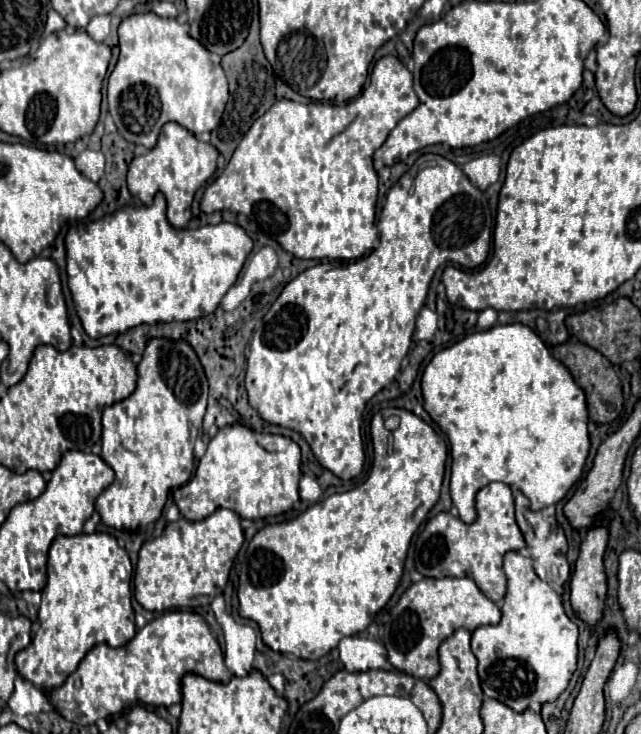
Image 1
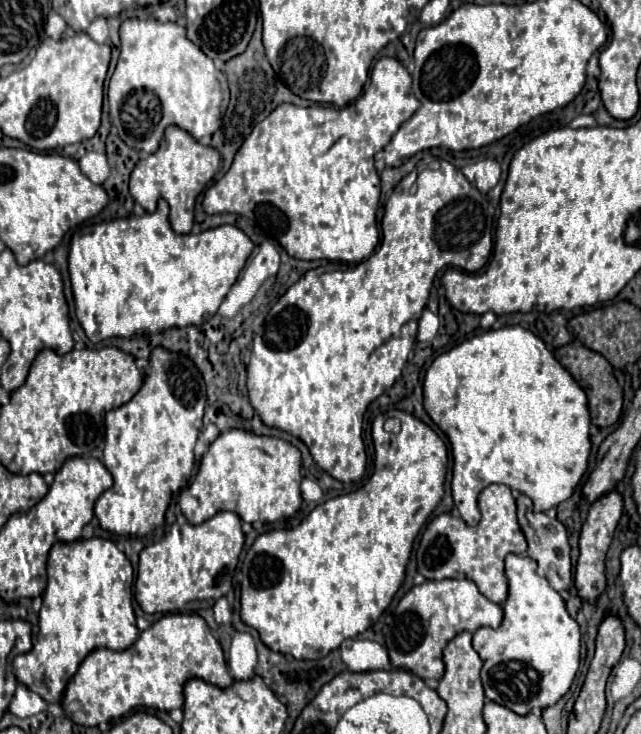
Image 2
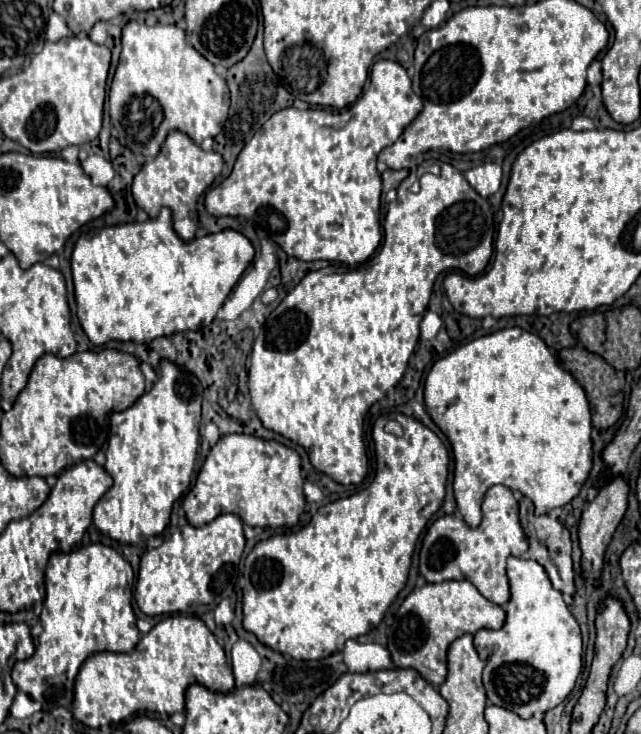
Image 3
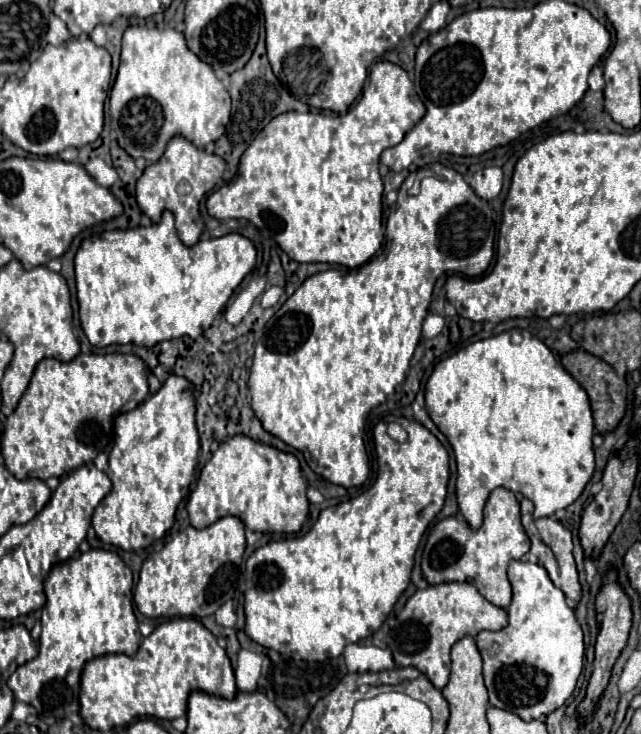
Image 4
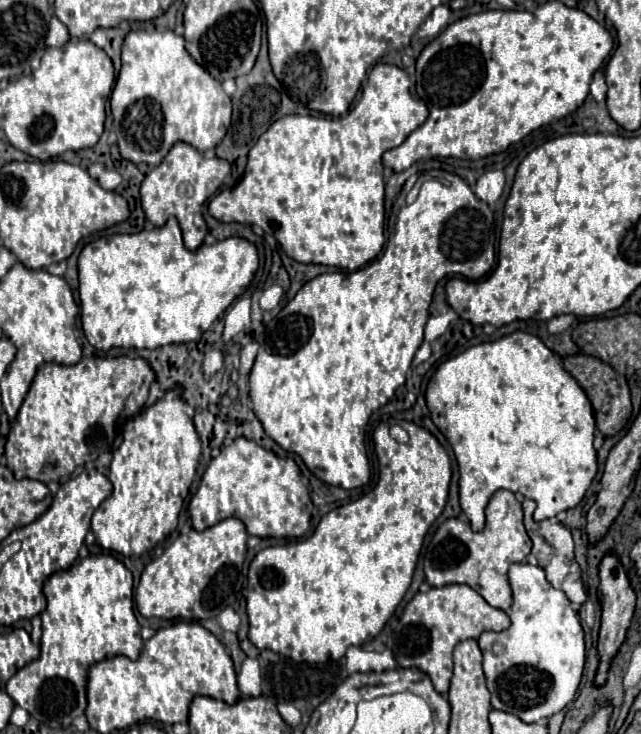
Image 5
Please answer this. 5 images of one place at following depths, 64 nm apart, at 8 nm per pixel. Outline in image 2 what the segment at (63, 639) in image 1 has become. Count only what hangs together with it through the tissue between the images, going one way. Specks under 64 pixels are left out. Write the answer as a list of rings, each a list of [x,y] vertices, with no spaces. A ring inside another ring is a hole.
[[[88,538],[56,542],[48,556],[48,586],[42,594],[36,646],[14,658],[16,678],[44,700],[58,704],[68,680],[92,650],[130,648],[138,638],[132,610],[133,584],[132,564],[112,540]]]

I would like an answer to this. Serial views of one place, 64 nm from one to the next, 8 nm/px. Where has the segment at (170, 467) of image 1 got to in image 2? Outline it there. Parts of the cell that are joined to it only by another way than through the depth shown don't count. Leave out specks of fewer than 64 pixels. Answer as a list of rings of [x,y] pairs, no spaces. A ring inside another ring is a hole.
[[[156,346],[156,348],[152,350],[150,358],[148,358],[148,368],[146,368],[146,372],[144,372],[142,388],[136,392],[136,396],[134,396],[128,404],[122,404],[120,408],[114,408],[114,410],[106,412],[106,418],[104,418],[104,422],[106,422],[106,438],[104,438],[106,444],[104,444],[104,458],[102,458],[102,462],[104,462],[104,466],[112,472],[112,476],[114,476],[114,486],[112,486],[110,490],[106,490],[106,492],[96,500],[96,504],[94,504],[96,518],[100,520],[100,526],[102,526],[104,530],[116,532],[116,534],[120,534],[120,536],[142,538],[142,536],[146,536],[148,532],[152,532],[154,528],[158,528],[158,526],[164,524],[164,514],[166,514],[166,508],[168,508],[172,496],[174,496],[176,492],[180,492],[182,488],[186,488],[188,482],[190,482],[190,476],[192,476],[192,470],[194,470],[194,444],[196,444],[198,434],[200,434],[200,428],[202,428],[204,406],[206,406],[206,384],[204,384],[204,380],[202,380],[200,370],[194,366],[194,362],[192,362],[186,354],[182,354],[182,352],[170,352],[170,350],[166,350],[164,346]]]

